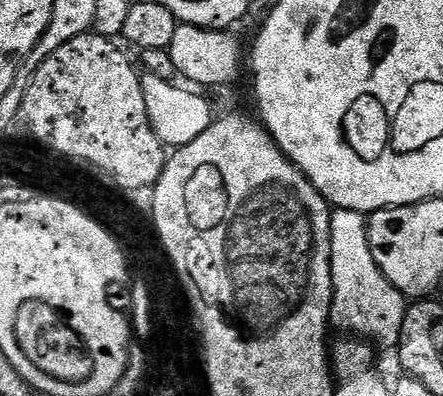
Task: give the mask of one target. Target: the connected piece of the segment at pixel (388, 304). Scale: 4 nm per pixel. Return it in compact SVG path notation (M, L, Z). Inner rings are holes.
M335 209L331 213L334 285L332 322L342 330L351 330L354 333L351 335L369 340L375 347L394 348L402 335L408 299L386 279L376 259L372 257L372 248L368 248L367 221L367 215L361 214L359 210Z

